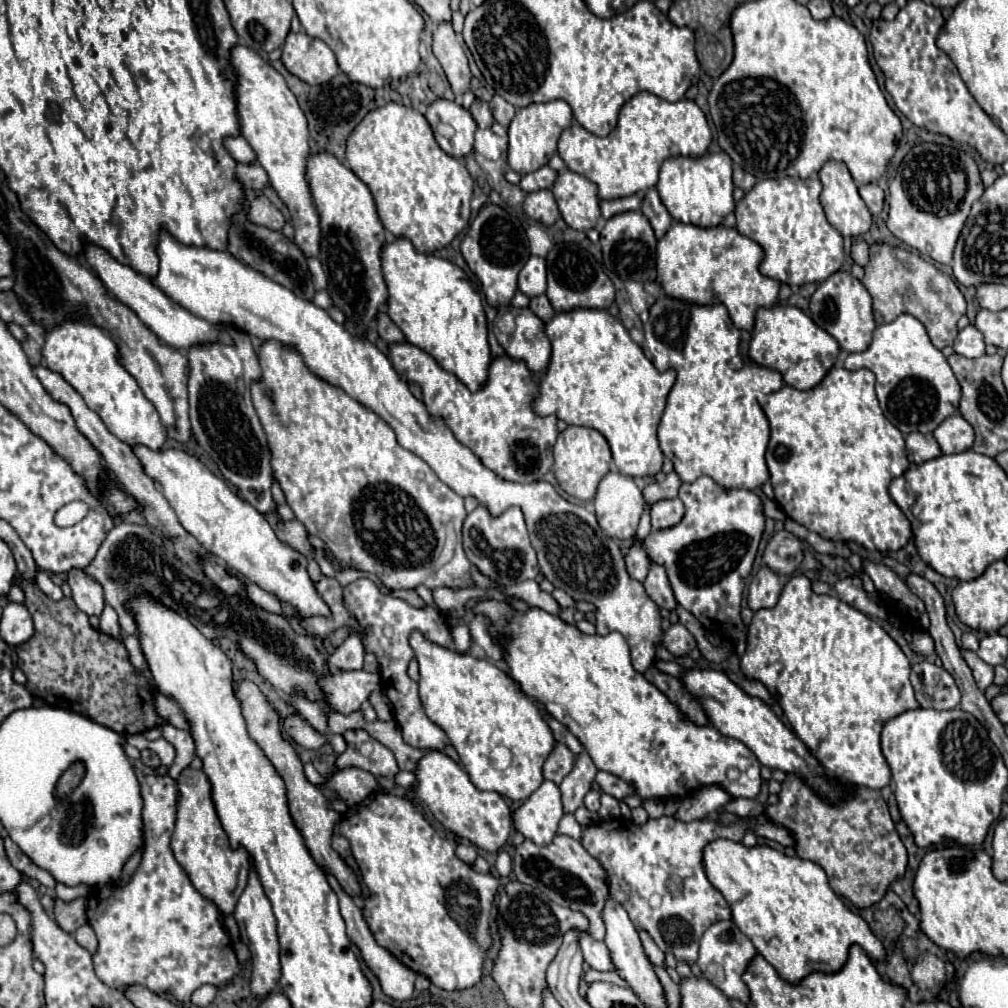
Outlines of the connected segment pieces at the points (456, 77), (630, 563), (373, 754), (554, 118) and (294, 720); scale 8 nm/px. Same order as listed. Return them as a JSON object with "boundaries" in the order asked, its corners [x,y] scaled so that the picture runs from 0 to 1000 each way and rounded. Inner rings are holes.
{"boundaries":[[[[446,23],[433,25],[433,31],[429,37],[431,37],[431,43],[429,43],[431,55],[437,61],[440,72],[448,84],[450,94],[458,94],[460,90],[466,88],[468,72],[464,68],[464,59],[460,55],[460,49],[452,41],[452,33],[450,33],[448,25]]],[[[627,541],[621,549],[621,564],[625,568],[627,574],[631,576],[639,576],[643,564],[645,564],[645,555],[641,551],[641,547],[633,541]]],[[[343,725],[341,727],[343,745],[335,749],[333,761],[355,761],[371,771],[391,771],[395,769],[395,759],[385,741],[379,741],[373,733],[367,733],[363,725]]],[[[562,100],[546,102],[528,102],[512,110],[510,118],[504,124],[504,166],[516,174],[528,172],[534,166],[544,164],[546,156],[552,150],[552,140],[556,132],[567,122],[567,108]]],[[[296,707],[286,711],[284,715],[280,715],[280,721],[282,721],[282,727],[286,731],[290,731],[292,737],[296,737],[304,743],[315,743],[323,735],[323,731],[319,727],[315,727],[313,723],[310,723]]]]}

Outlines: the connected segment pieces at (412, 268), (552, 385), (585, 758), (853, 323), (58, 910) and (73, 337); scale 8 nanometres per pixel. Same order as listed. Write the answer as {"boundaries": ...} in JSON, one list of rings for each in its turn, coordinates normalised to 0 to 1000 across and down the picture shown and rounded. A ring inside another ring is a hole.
{"boundaries":[[[[391,237],[381,243],[379,269],[385,283],[385,313],[399,326],[405,340],[419,344],[419,348],[429,352],[438,366],[454,372],[454,376],[462,380],[466,388],[474,388],[474,384],[482,380],[482,364],[486,364],[488,352],[484,342],[484,324],[478,307],[478,295],[466,283],[462,271],[442,257],[411,249],[403,237]]],[[[599,307],[550,311],[540,328],[548,340],[548,352],[534,380],[534,394],[528,398],[530,410],[536,414],[552,412],[563,422],[579,422],[595,428],[617,471],[651,471],[659,455],[651,426],[671,370],[667,366],[653,370],[635,342],[625,336],[619,322]]],[[[581,745],[573,747],[571,755],[569,755],[569,763],[556,777],[558,799],[560,799],[562,807],[569,807],[573,801],[577,801],[577,793],[585,785],[585,779],[587,779],[591,767],[593,767],[593,763],[587,757],[585,749]]],[[[829,269],[823,273],[819,279],[812,283],[808,293],[804,295],[804,307],[802,307],[806,318],[821,328],[833,342],[833,346],[841,350],[857,348],[863,338],[865,338],[865,328],[867,328],[867,314],[865,314],[865,297],[859,285],[845,275],[839,269]]],[[[54,888],[54,912],[65,926],[73,926],[85,916],[85,890],[62,894]]],[[[67,318],[60,324],[54,324],[46,330],[42,360],[50,368],[60,370],[81,392],[85,402],[101,412],[101,418],[105,420],[105,424],[109,424],[109,428],[113,428],[113,432],[117,432],[117,436],[121,436],[129,443],[141,439],[143,443],[149,443],[153,447],[163,441],[165,432],[157,408],[141,392],[141,386],[133,378],[133,374],[119,362],[115,340],[105,328],[83,318]]]]}

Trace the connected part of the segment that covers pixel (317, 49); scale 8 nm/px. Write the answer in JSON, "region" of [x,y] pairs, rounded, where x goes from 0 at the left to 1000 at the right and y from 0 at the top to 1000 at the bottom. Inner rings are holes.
{"region":[[[302,31],[288,33],[280,47],[282,66],[308,84],[325,82],[335,72],[335,63],[329,49]]]}

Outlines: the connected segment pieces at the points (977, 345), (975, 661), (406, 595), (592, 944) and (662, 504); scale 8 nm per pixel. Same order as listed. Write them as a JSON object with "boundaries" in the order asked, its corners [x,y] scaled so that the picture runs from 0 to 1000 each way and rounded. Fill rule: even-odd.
{"boundaries":[[[[960,322],[958,326],[954,326],[950,330],[950,334],[946,336],[944,344],[954,354],[970,356],[970,354],[976,352],[976,334],[974,334],[974,330],[966,322]]],[[[954,646],[958,658],[962,660],[964,668],[966,668],[966,674],[968,674],[968,680],[972,686],[976,686],[980,680],[984,680],[984,674],[986,674],[986,662],[982,662],[980,658],[974,658],[974,654],[966,648],[966,646]]],[[[395,584],[395,586],[387,586],[387,590],[389,590],[389,592],[395,592],[395,594],[399,594],[399,596],[403,596],[403,598],[407,598],[409,602],[415,602],[415,604],[423,602],[421,594],[419,594],[411,584],[407,584],[407,586],[399,586],[399,584]]],[[[575,926],[575,928],[577,928],[575,939],[579,945],[579,953],[591,963],[611,963],[607,951],[605,951],[603,939],[599,936],[587,932],[583,926]]],[[[661,495],[661,497],[653,497],[651,501],[647,501],[647,527],[655,527],[655,525],[665,525],[669,521],[673,521],[679,513],[679,501],[675,495]]]]}

